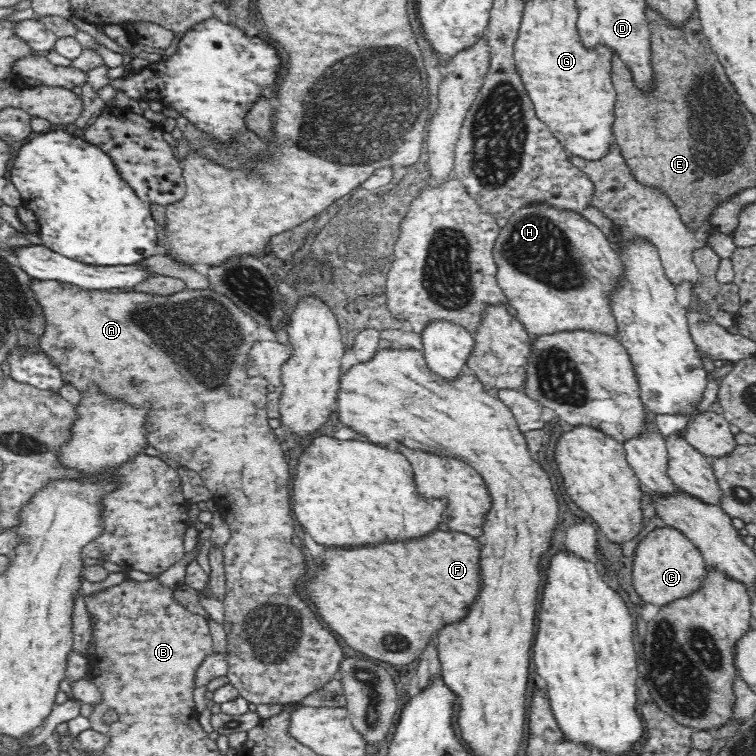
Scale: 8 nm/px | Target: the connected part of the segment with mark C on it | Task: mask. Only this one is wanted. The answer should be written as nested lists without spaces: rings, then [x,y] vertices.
[[[661,524],[638,542],[632,565],[632,580],[636,592],[644,602],[663,607],[699,589],[707,568],[701,550],[684,533]]]

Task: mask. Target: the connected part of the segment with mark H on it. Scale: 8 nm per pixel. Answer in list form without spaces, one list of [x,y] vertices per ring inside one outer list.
[[[544,203],[516,210],[501,231],[493,246],[497,266],[496,280],[504,291],[507,304],[516,310],[516,318],[530,335],[558,331],[594,331],[616,337],[617,324],[609,296],[623,284],[624,265],[620,253],[600,228],[574,211],[558,211]]]

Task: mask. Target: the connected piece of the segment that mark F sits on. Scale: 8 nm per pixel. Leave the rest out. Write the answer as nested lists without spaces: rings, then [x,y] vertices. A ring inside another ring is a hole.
[[[440,529],[404,542],[388,541],[364,548],[324,547],[324,560],[318,561],[314,576],[303,582],[303,591],[314,602],[319,618],[325,620],[352,650],[375,662],[402,666],[420,659],[434,632],[467,616],[481,589],[480,551],[476,538]]]

